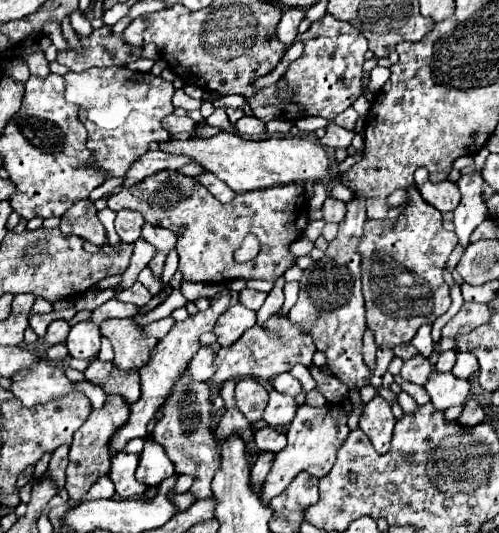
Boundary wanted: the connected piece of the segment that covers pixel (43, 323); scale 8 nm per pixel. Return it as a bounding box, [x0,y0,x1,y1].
[29,309,77,339]

